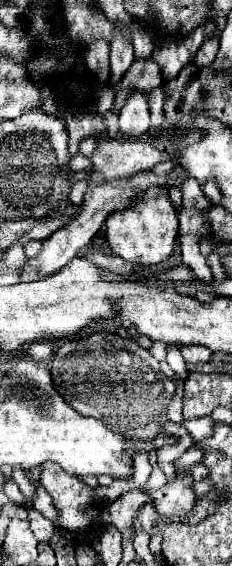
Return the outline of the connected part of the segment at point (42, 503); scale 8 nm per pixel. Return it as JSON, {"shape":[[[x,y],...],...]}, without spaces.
{"shape":[[[33,482],[33,486],[37,488],[37,498],[35,498],[35,510],[39,510],[45,518],[49,518],[51,522],[55,522],[55,518],[57,518],[57,512],[55,512],[55,508],[53,508],[53,504],[51,504],[51,498],[47,496],[47,492],[43,490],[43,486],[39,484],[39,482]]]}

